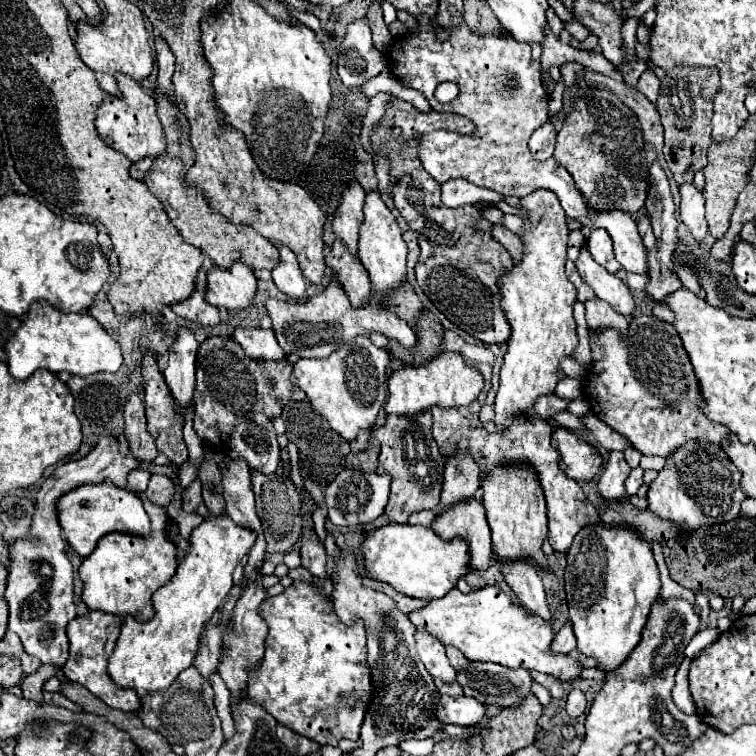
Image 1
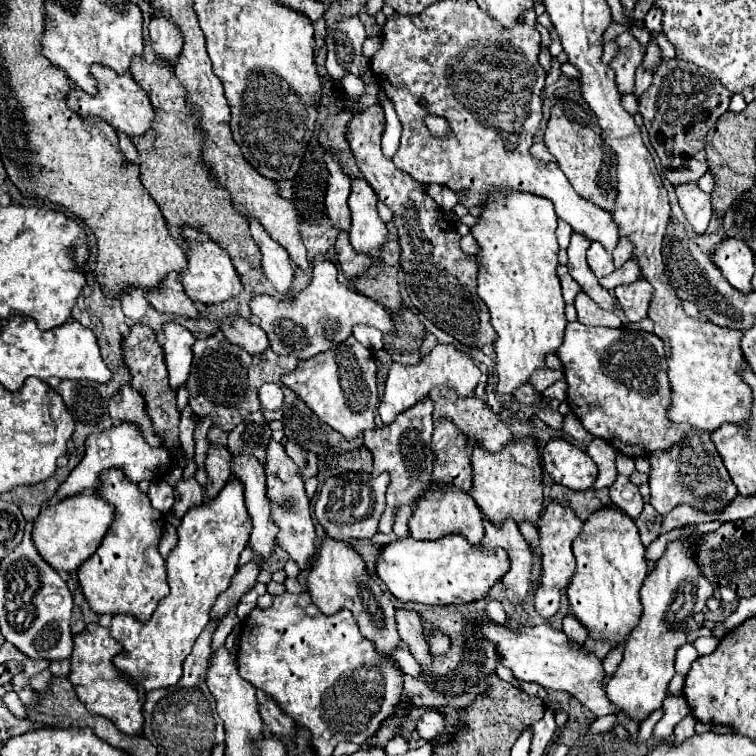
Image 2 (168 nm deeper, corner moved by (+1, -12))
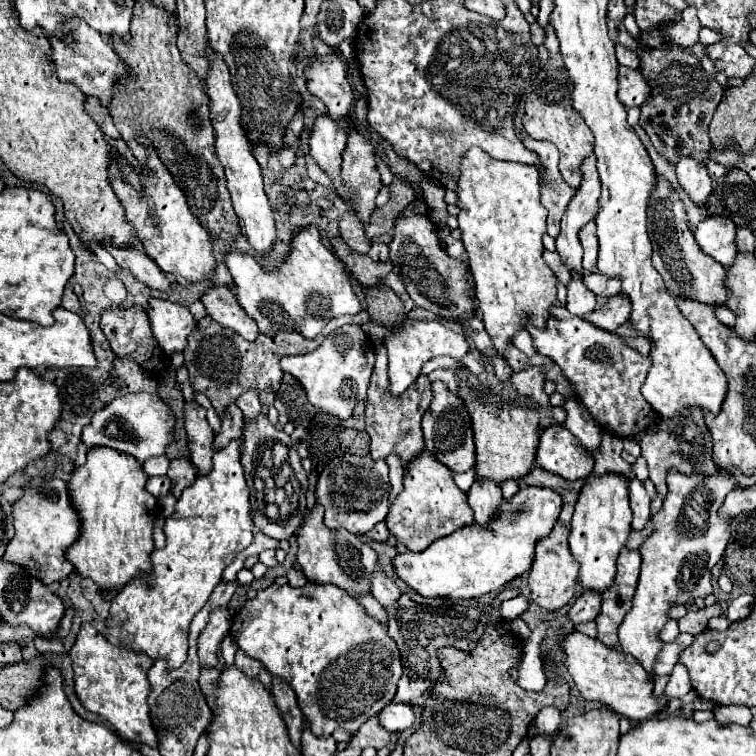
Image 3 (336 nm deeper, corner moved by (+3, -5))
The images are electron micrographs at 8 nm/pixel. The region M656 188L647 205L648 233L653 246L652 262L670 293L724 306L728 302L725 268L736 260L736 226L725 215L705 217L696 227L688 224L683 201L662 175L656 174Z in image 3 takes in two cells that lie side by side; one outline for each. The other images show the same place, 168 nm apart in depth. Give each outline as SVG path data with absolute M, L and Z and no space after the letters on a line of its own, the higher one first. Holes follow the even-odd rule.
M656 174L656 188L647 205L648 233L653 246L652 262L670 293L706 303L724 306L728 302L726 271L712 257L697 246L692 228L688 224L683 201L677 190L662 175Z
M725 215L705 217L692 228L697 246L706 256L712 257L723 268L728 268L736 260L736 226Z

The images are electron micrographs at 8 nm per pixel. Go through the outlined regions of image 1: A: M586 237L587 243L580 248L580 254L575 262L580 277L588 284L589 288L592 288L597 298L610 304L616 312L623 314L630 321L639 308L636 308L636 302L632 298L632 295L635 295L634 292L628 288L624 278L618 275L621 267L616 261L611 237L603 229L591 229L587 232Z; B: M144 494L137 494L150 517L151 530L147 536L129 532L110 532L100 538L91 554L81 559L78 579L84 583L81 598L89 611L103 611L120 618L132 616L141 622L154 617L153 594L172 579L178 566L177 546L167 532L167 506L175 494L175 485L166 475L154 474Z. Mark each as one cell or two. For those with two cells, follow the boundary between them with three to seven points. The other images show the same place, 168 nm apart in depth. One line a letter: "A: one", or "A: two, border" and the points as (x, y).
A: two, border (587, 243), (587, 250), (591, 256), (606, 270), (617, 274)
B: two, border (142, 495), (154, 502), (165, 509)

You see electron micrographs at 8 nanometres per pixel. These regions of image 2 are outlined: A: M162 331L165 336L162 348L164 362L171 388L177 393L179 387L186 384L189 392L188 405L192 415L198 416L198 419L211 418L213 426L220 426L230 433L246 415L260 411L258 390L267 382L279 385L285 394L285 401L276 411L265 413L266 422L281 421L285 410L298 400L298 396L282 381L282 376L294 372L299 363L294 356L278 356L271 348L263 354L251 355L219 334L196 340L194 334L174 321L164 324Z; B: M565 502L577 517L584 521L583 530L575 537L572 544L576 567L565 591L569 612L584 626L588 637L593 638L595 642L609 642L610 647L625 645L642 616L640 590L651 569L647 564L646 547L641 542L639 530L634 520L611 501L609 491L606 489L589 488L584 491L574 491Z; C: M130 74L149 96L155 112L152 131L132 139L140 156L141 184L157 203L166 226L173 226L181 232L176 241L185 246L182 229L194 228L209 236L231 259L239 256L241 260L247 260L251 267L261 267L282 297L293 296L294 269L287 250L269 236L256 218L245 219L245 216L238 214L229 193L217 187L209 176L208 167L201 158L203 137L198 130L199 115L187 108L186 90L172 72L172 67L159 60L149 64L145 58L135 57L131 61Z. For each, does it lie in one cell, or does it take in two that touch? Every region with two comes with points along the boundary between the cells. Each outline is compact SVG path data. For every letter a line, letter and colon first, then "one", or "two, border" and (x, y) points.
A: two, border (196, 340), (191, 346), (192, 360), (186, 383)
B: two, border (615, 507), (599, 508), (585, 521)
C: two, border (248, 219), (249, 231), (260, 251), (261, 266)

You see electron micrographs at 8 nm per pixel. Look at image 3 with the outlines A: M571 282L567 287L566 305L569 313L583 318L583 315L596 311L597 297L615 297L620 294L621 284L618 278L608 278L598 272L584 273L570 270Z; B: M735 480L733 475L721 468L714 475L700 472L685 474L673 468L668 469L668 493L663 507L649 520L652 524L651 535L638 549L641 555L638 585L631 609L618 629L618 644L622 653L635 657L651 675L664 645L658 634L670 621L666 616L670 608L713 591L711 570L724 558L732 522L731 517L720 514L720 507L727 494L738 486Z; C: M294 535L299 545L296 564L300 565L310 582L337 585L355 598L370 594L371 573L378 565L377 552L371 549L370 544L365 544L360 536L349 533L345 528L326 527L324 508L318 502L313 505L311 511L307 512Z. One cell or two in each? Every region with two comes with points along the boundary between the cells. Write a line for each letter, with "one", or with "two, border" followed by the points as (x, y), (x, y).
A: two, border (582, 274), (582, 282), (597, 296)
B: one
C: one

